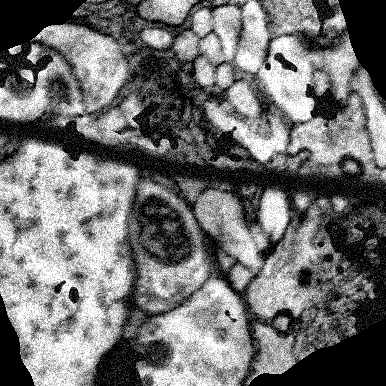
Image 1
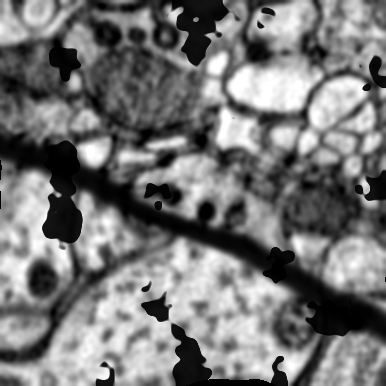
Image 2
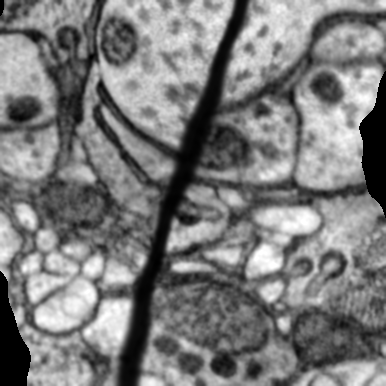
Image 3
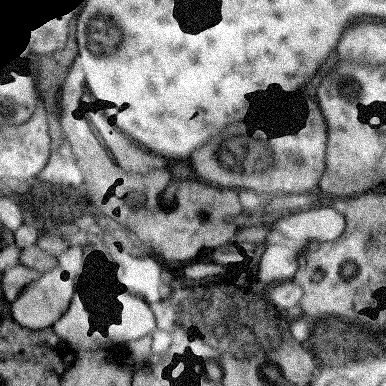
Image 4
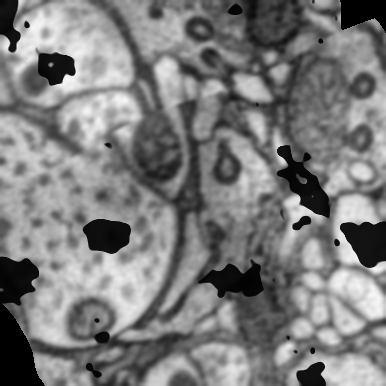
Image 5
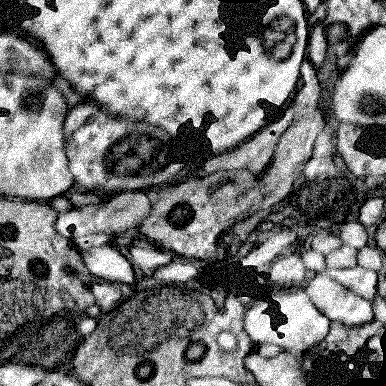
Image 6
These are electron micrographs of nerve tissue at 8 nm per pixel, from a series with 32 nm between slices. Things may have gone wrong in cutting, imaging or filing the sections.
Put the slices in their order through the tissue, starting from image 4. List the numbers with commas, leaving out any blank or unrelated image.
4, 2, 3, 5, 6, 1

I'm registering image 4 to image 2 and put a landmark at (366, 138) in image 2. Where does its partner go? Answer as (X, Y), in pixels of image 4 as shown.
(15, 261)

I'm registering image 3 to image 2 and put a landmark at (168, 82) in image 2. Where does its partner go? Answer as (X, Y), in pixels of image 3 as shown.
(186, 321)

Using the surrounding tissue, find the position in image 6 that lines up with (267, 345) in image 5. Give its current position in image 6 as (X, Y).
(360, 197)

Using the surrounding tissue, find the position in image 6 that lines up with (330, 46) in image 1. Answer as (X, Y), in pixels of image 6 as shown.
(300, 370)

